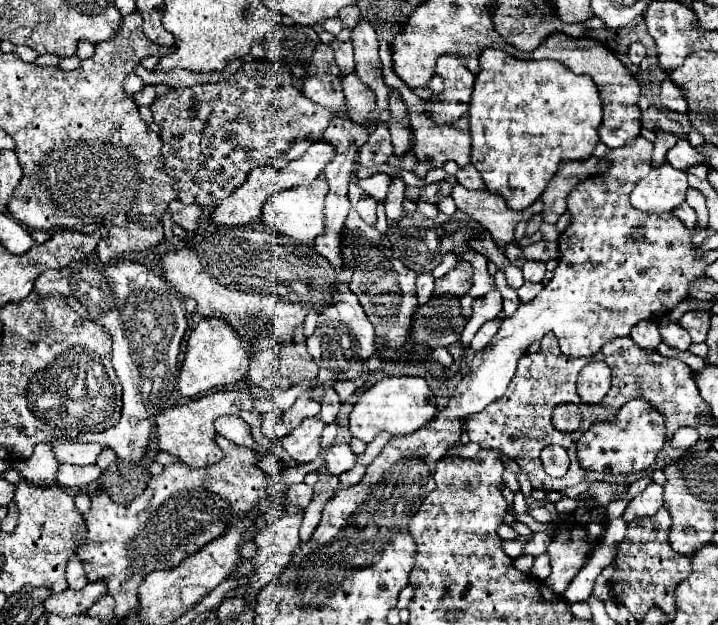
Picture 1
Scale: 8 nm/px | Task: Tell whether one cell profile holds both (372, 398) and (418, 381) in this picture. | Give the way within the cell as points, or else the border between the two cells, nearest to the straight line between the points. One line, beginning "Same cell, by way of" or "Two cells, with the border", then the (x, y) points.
Same cell, by way of (401, 396)

